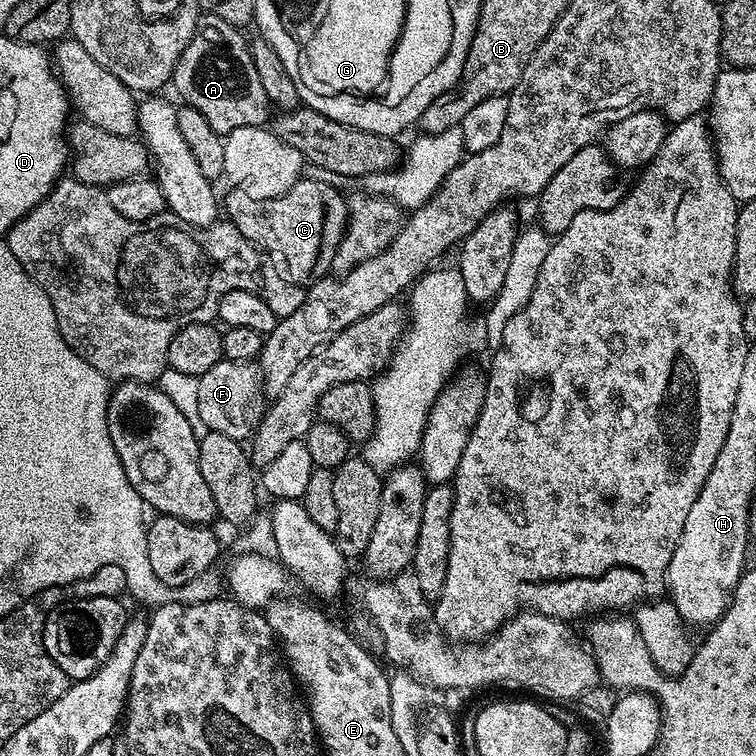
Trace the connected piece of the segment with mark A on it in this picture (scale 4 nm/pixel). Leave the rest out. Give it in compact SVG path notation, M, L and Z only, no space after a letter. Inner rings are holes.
M202 14L196 23L194 38L190 38L190 46L186 46L171 78L171 83L176 84L180 91L179 99L198 110L198 114L202 114L202 118L206 118L206 122L210 122L210 126L214 126L214 130L221 134L227 134L239 127L264 126L270 120L268 95L266 90L262 90L258 70L254 70L254 58L248 52L248 40L240 32L243 31L235 24L222 22L222 18L217 16Z

